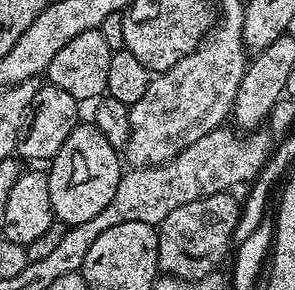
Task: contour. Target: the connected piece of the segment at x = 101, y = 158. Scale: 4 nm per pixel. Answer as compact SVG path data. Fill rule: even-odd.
M90 121L79 122L72 129L68 141L60 145L49 167L54 218L67 225L83 223L96 217L96 213L100 213L100 209L112 201L112 193L116 193L116 185L124 174L124 163L119 152L108 145L104 133L100 133L100 129Z

